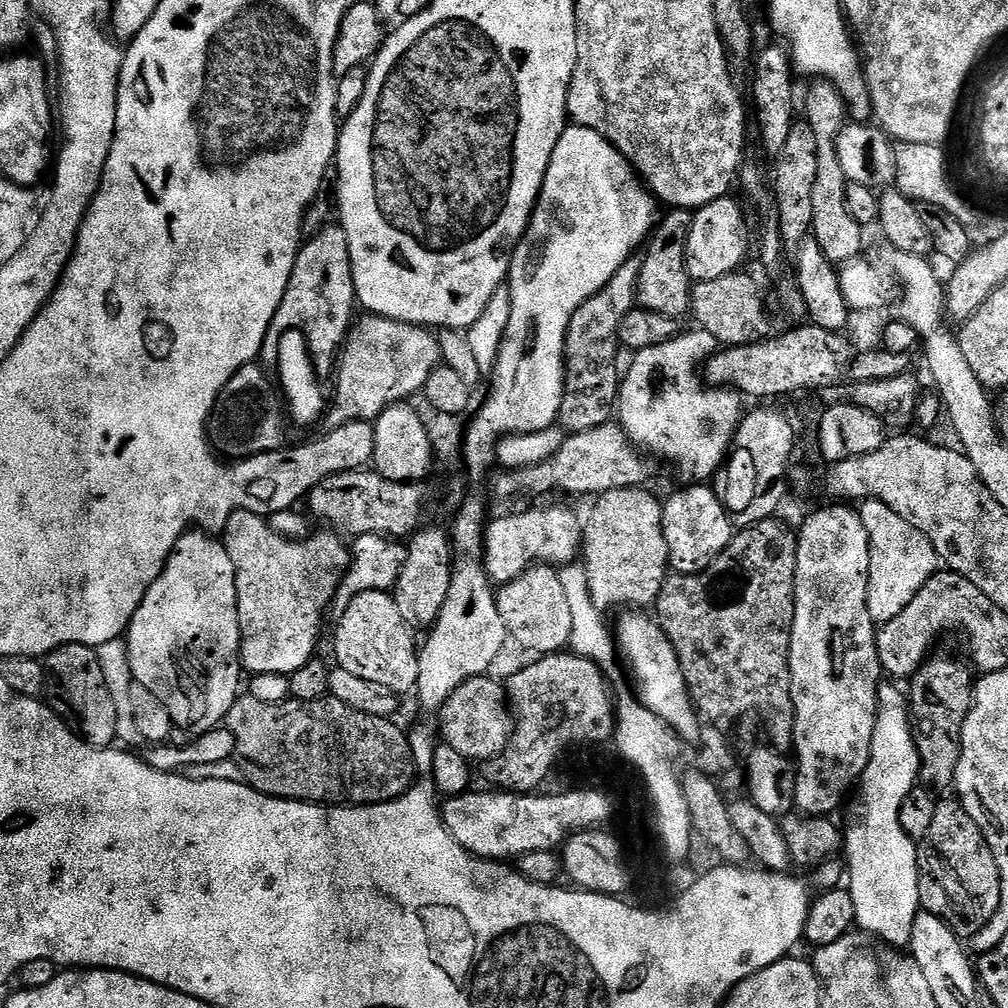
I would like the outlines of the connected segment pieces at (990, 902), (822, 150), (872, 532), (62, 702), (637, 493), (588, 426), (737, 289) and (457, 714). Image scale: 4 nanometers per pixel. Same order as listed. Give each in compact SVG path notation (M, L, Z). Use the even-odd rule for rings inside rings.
M941 799L934 810L934 819L930 825L930 831L926 833L926 838L919 841L918 848L922 853L923 863L940 879L940 884L944 887L944 892L948 895L950 903L956 907L956 912L964 920L969 920L972 926L988 924L990 918L1000 905L1000 871L998 862L994 862L994 854L986 842L984 832L978 826L976 816L968 813L963 803L959 799Z
M817 79L815 82L809 83L812 84L808 88L808 93L803 93L802 96L802 104L804 100L804 116L803 119L807 122L807 124L814 130L814 138L818 138L818 175L814 181L814 222L812 223L812 231L811 235L818 242L818 246L822 246L822 250L826 254L826 258L831 262L831 264L835 264L837 266L843 266L848 263L849 260L857 259L861 255L860 247L864 244L864 232L865 229L858 223L854 222L854 218L850 218L850 210L846 210L846 186L848 185L848 181L844 179L844 175L842 174L842 162L838 162L838 150L836 149L836 139L838 138L838 134L844 128L846 123L846 105L844 102L844 96L842 93L828 80Z
M863 501L858 511L870 542L870 582L866 606L870 610L870 618L879 626L902 614L902 610L914 602L914 594L918 594L918 590L922 590L922 586L926 586L929 578L938 571L938 557L930 538L926 538L922 530L914 530L906 518L894 514L894 510L882 501Z
M67 644L43 657L44 695L49 708L92 748L110 748L117 743L117 711L99 665L97 649L85 644Z
M644 486L610 490L595 497L592 509L588 512L588 520L582 524L582 563L589 579L589 596L593 605L603 614L611 608L619 610L648 610L656 603L665 580L670 575L668 551L666 550L666 534L662 530L664 506L661 497L647 492Z
M633 258L626 261L614 274L614 278L610 278L610 282L606 282L606 286L602 286L602 290L598 290L598 294L594 294L586 302L582 302L582 306L578 306L574 318L570 318L570 326L564 343L564 397L558 421L559 427L565 428L563 429L565 433L594 430L598 426L609 423L617 411L622 379L622 368L616 365L616 359L619 358L620 352L622 353L620 327L622 318L626 318L626 314L630 314L632 309L637 307L636 287L639 277L640 260Z
M744 270L726 274L722 278L698 280L692 286L691 319L696 319L699 331L714 334L717 345L733 348L753 344L769 335L768 312L764 309L764 296L760 284Z
M485 674L471 676L462 686L458 686L438 713L438 732L443 743L454 746L454 750L458 750L458 754L465 756L469 762L477 762L476 760L487 762L502 755L513 739L514 720L510 715L510 704L506 699L506 692L501 681L493 680L491 676Z

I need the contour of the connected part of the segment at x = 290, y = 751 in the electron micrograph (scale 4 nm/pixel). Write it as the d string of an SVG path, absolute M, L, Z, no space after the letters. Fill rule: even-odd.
M241 694L236 697L234 706L230 706L226 717L226 727L230 730L230 734L234 734L234 746L236 747L235 759L238 761L241 770L243 783L250 785L250 787L262 794L273 796L279 800L301 800L304 804L323 804L325 806L389 804L391 800L400 799L412 787L418 776L416 757L408 741L408 732L405 729L400 729L395 724L396 722L395 719L387 716L362 714L362 710L354 710L354 706L346 706L346 702L335 700L331 694L323 696L323 698L314 702L289 698L283 700L281 704L258 702L258 698L254 698L251 694Z

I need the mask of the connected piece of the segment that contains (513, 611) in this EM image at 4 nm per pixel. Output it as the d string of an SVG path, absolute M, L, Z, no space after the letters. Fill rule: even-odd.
M533 564L510 583L499 585L496 605L509 637L522 646L543 654L563 652L569 647L573 616L570 614L569 601L566 599L559 571L553 565Z

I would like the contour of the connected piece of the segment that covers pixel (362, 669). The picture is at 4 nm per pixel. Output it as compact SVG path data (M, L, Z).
M388 592L358 594L339 615L335 661L338 667L358 674L358 678L366 678L366 682L378 682L378 686L386 686L391 692L411 693L418 682L418 640L416 644L413 629L402 622L395 595Z

